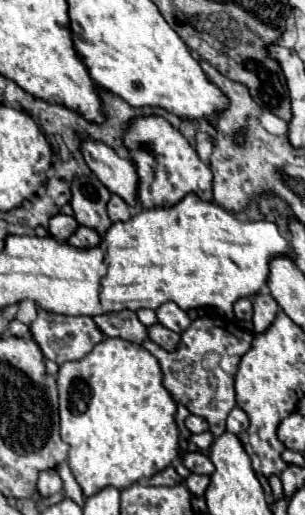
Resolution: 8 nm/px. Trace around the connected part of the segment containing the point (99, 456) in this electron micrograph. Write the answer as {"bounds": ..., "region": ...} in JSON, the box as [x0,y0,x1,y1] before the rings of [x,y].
{"bounds":[60,338,178,498],"region":[[[106,338],[78,362],[60,366],[60,436],[70,446],[68,464],[86,498],[106,486],[124,490],[178,460],[176,408],[160,384],[158,360],[140,344],[122,338]]]}

